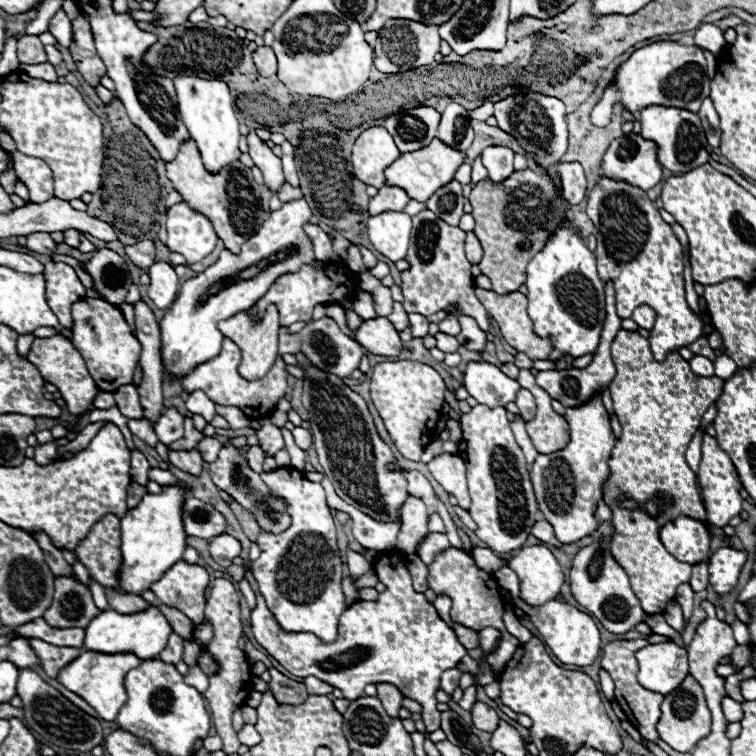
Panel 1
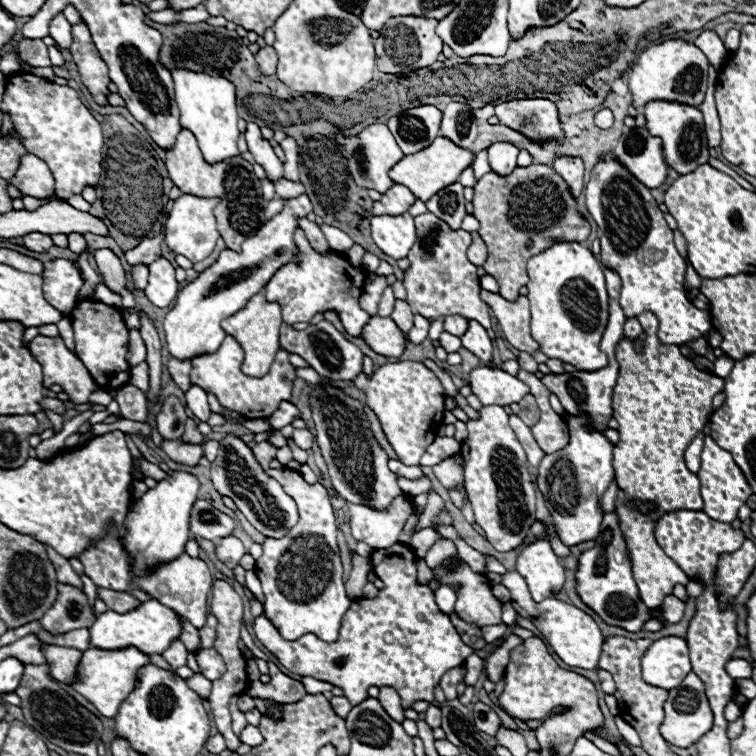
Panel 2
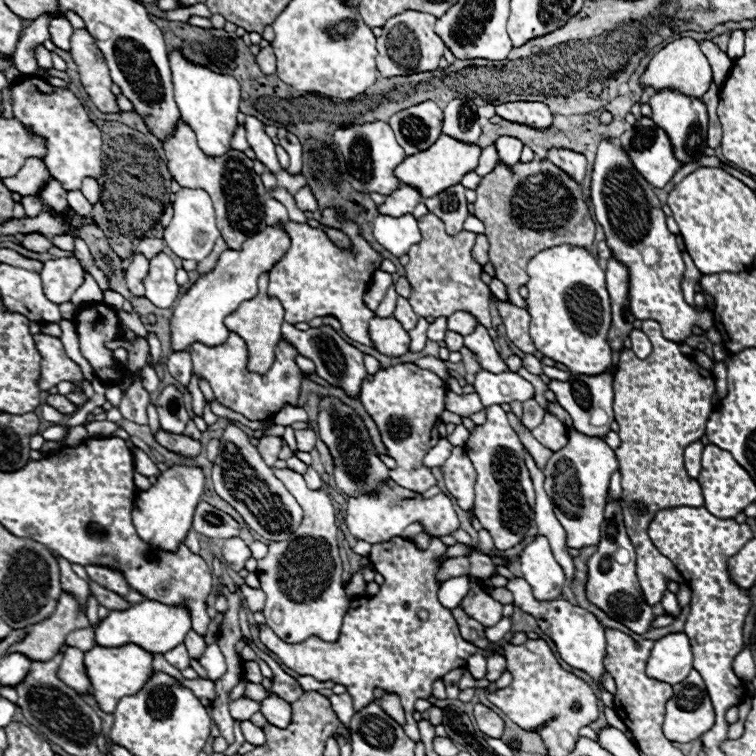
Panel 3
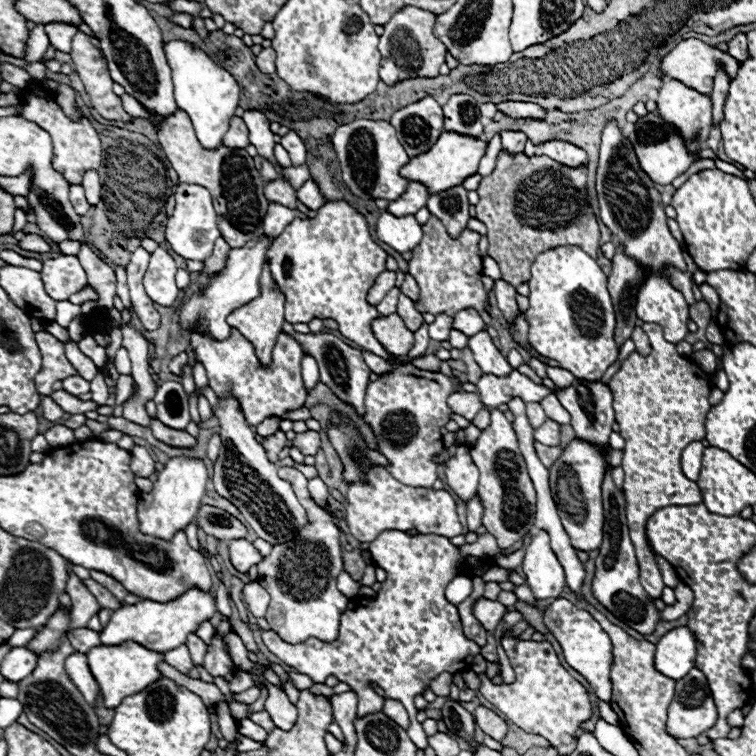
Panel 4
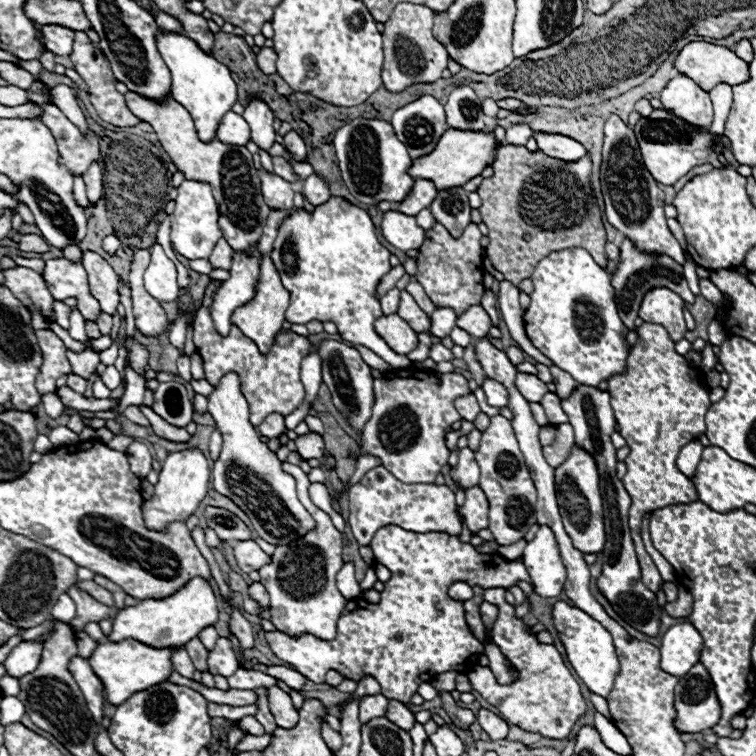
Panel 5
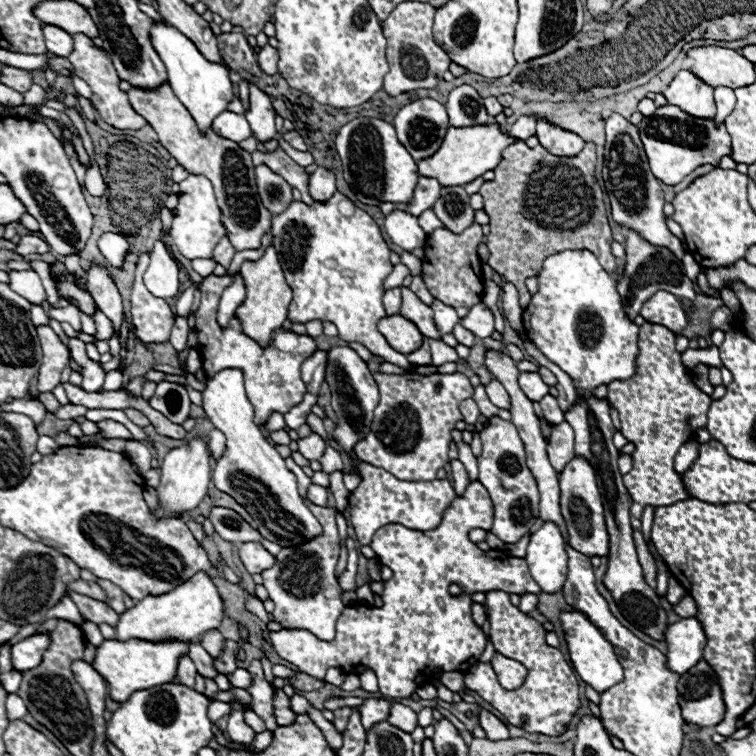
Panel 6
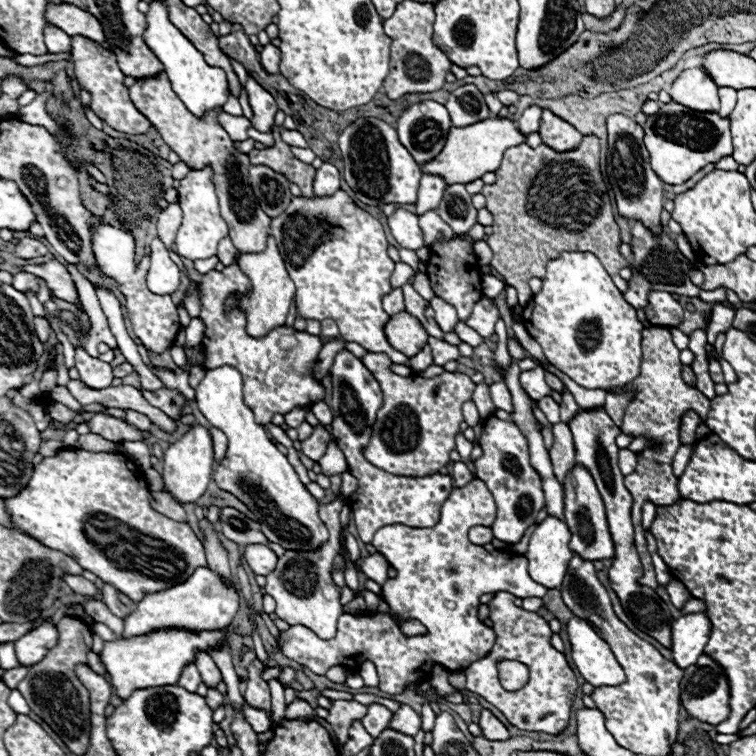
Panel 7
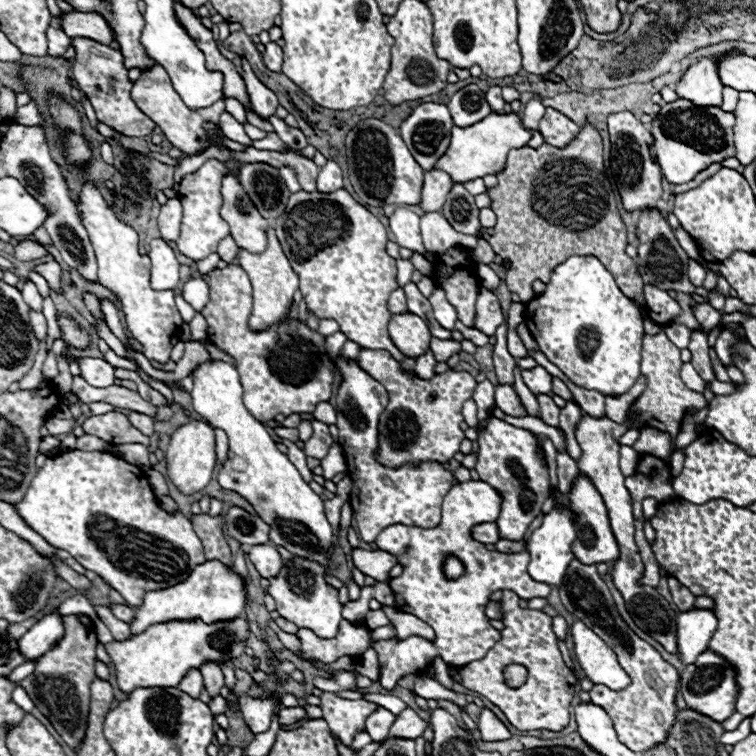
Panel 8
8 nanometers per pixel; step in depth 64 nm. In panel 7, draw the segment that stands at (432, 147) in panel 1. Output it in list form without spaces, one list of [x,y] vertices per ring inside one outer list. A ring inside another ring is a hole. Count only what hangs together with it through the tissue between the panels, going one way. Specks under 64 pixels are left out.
[[[486,118],[466,128],[452,126],[444,150],[436,156],[436,160],[422,166],[422,172],[440,174],[448,184],[468,184],[476,178],[482,178],[486,172],[496,172],[502,164],[504,152],[522,142],[526,142],[526,136],[516,128],[516,122],[508,118]]]

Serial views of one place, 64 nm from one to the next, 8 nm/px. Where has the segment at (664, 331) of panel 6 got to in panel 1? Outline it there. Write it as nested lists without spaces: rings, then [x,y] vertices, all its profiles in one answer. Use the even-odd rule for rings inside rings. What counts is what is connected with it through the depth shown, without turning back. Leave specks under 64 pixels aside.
[[[620,330],[612,342],[616,378],[610,386],[612,400],[618,400],[618,422],[622,436],[612,448],[608,466],[610,478],[604,486],[604,500],[612,510],[616,536],[612,550],[616,560],[628,570],[632,590],[640,598],[644,612],[660,614],[676,588],[690,580],[690,566],[676,562],[660,542],[660,528],[680,514],[706,520],[706,510],[696,486],[696,474],[688,468],[684,452],[698,432],[702,416],[718,400],[724,380],[702,378],[692,372],[690,362],[676,352],[668,352],[662,362],[654,360],[650,342],[638,332]],[[690,390],[698,392],[690,392]]]

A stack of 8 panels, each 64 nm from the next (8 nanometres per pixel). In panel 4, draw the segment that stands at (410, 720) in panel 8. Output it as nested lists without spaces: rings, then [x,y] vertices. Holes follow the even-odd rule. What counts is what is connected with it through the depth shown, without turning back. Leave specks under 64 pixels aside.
[[[386,700],[382,712],[388,714],[388,718],[392,718],[398,726],[404,726],[404,730],[410,726],[408,712],[406,712],[406,708],[404,708],[400,702],[396,702],[396,700]]]

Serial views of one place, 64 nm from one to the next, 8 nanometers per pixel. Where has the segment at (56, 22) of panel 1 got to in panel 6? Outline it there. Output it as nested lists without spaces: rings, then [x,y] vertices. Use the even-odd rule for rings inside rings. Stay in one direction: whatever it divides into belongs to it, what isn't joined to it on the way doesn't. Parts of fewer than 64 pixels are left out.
[[[44,24],[44,42],[48,52],[56,56],[68,56],[72,52],[72,36],[58,26]]]

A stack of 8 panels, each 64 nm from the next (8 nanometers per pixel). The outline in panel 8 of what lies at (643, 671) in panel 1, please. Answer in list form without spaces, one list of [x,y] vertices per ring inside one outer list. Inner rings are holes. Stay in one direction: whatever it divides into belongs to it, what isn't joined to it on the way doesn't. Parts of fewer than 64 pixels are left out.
[[[694,608],[678,616],[678,654],[684,664],[696,662],[696,658],[708,650],[708,642],[718,628],[714,610]]]

